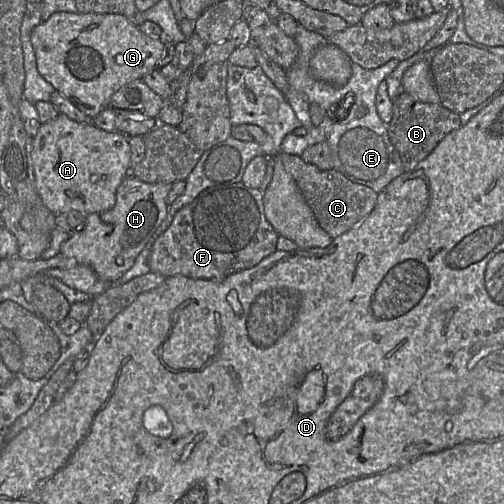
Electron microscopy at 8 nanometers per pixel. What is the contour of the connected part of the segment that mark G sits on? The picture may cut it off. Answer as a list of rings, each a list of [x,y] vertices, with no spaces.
[[[63,11],[34,27],[31,43],[39,73],[91,118],[108,107],[116,91],[154,70],[165,47],[163,37],[146,35],[122,14]]]

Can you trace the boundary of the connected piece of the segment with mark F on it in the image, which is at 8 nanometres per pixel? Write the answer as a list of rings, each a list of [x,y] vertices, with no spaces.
[[[242,181],[213,186],[202,191],[190,204],[175,214],[170,226],[155,240],[148,258],[150,271],[165,278],[182,275],[222,281],[235,272],[257,265],[277,250],[279,237],[266,218],[263,197],[264,193],[259,188],[248,187]]]

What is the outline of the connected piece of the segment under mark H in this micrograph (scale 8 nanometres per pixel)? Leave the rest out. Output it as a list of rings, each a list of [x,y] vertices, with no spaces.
[[[128,174],[117,188],[114,207],[103,213],[86,215],[85,228],[61,245],[60,254],[75,259],[79,264],[89,266],[103,281],[110,284],[118,282],[123,274],[134,265],[140,252],[166,218],[169,208],[166,198],[171,187],[172,184],[146,183]]]

